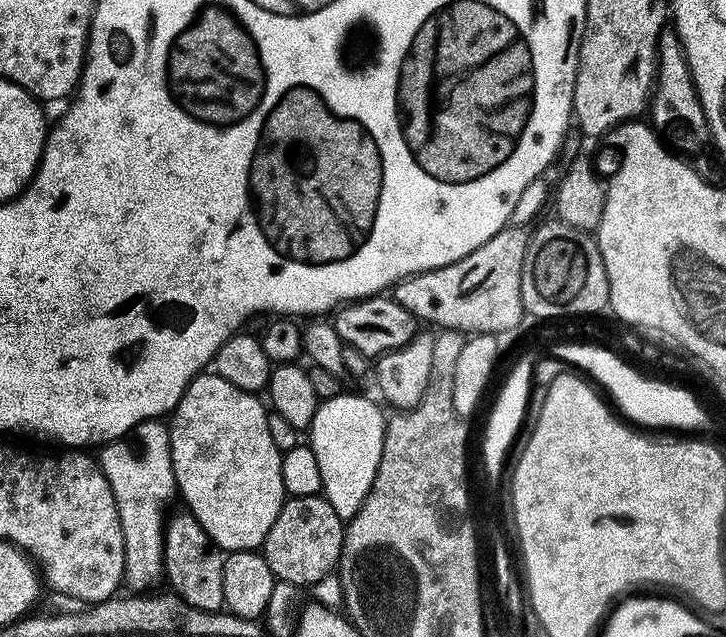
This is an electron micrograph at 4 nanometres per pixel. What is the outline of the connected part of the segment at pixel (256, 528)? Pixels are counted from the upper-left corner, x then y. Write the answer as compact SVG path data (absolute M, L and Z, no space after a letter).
M205 374L189 386L170 420L172 461L179 499L188 503L185 504L187 511L198 518L202 530L206 530L208 537L225 554L263 549L286 503L282 448L276 445L268 416L269 409L259 395L238 390L238 386L230 386L230 382L221 376Z

